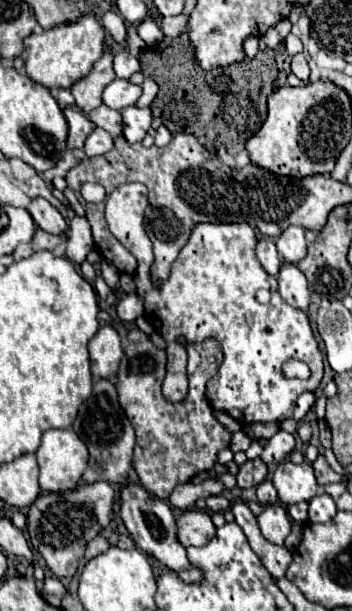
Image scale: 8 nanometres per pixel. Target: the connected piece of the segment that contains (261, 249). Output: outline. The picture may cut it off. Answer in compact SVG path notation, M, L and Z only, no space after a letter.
M271 237L259 239L255 253L257 253L257 259L259 259L259 263L263 265L263 269L265 269L269 275L277 275L277 271L279 271L279 267L281 267L281 261L279 261L279 257L277 257L275 241L273 241Z

